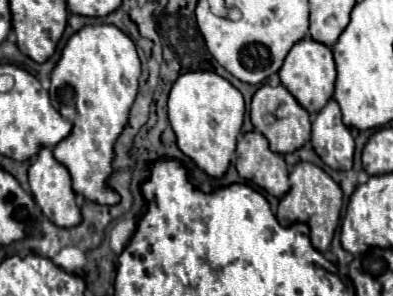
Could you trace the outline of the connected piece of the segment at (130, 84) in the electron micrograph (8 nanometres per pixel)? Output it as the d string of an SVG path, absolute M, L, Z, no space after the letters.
M111 23L85 25L71 35L59 63L51 71L51 105L73 125L71 133L53 147L53 155L69 169L75 193L85 199L117 203L117 195L105 191L105 179L111 171L113 143L123 131L137 95L139 75L141 63L135 43Z

